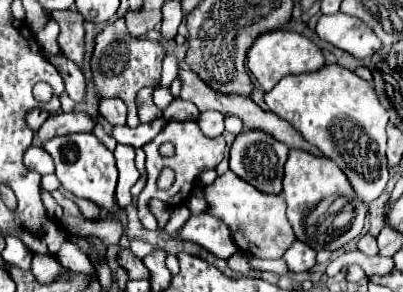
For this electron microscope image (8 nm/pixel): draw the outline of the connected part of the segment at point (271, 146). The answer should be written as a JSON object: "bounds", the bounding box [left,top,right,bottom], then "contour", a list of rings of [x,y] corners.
{"bounds":[229,131,289,193],"contour":[[[241,131],[229,151],[229,167],[235,175],[251,183],[253,187],[261,189],[263,193],[281,193],[281,179],[283,179],[283,165],[287,161],[289,147],[273,139],[263,131]]]}

